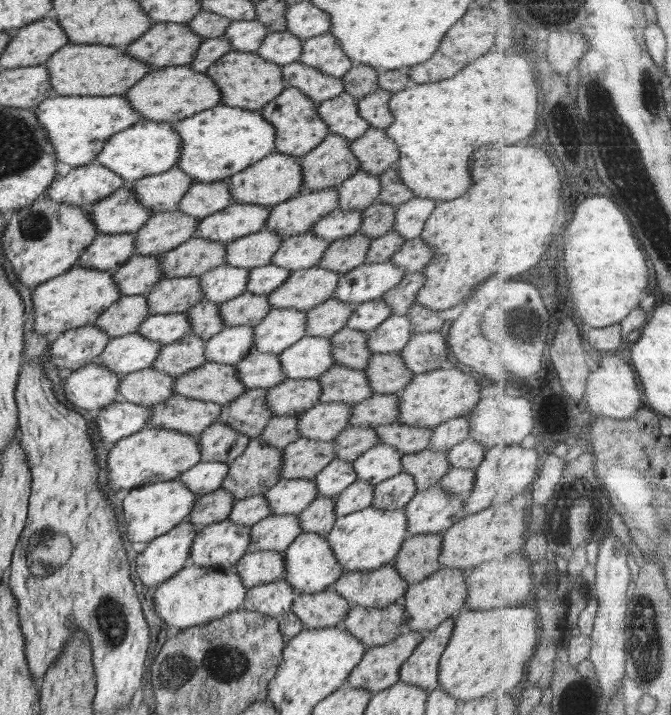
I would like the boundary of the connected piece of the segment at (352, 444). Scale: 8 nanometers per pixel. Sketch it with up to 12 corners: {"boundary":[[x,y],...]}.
{"boundary":[[350,425],[333,439],[350,463],[378,444],[372,426]]}

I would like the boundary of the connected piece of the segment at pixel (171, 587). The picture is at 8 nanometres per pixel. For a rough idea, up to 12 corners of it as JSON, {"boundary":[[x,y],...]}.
{"boundary":[[192,565],[157,585],[155,613],[186,629],[242,608],[234,567]]}

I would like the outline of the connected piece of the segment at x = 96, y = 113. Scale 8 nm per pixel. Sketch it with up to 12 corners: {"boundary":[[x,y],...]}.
{"boundary":[[125,95],[54,96],[34,108],[57,162],[94,163],[144,120]]}

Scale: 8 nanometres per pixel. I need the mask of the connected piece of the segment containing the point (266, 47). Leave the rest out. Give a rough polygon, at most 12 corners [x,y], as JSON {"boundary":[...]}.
{"boundary":[[268,33],[256,51],[284,66],[298,61],[302,40]]}

